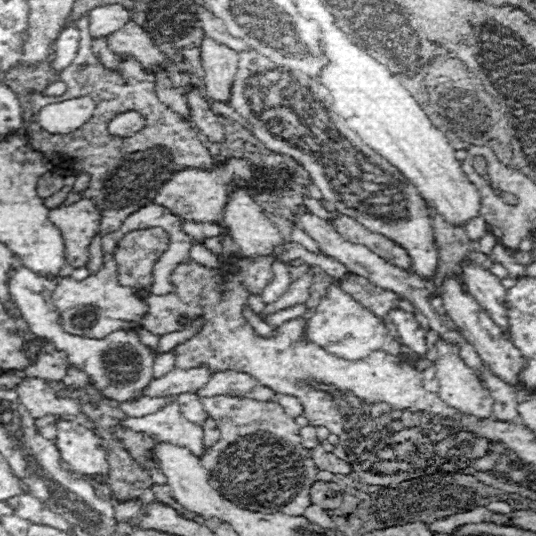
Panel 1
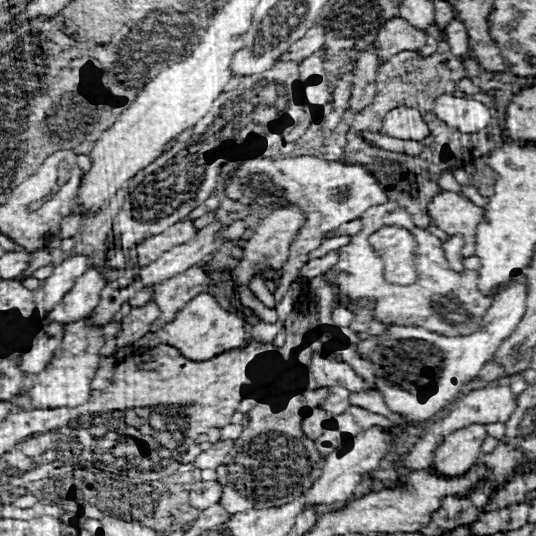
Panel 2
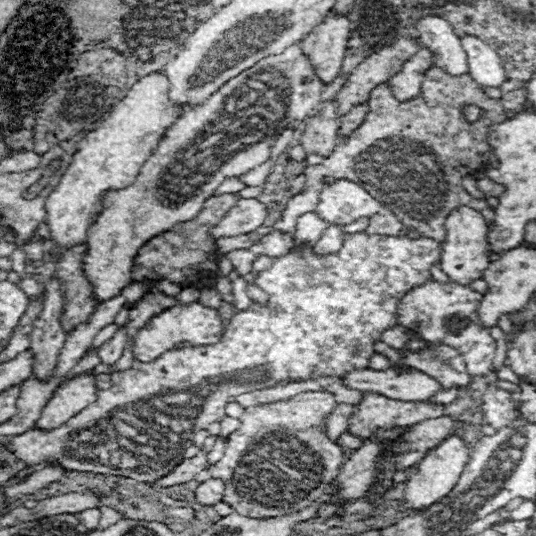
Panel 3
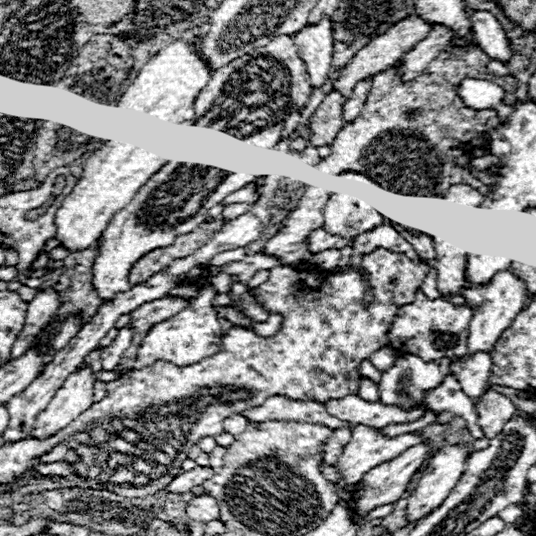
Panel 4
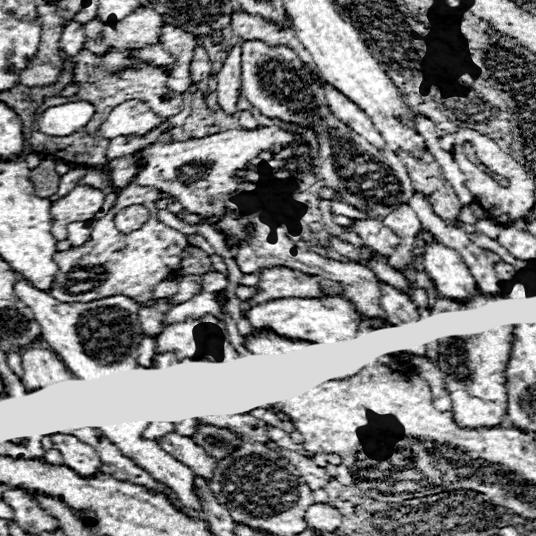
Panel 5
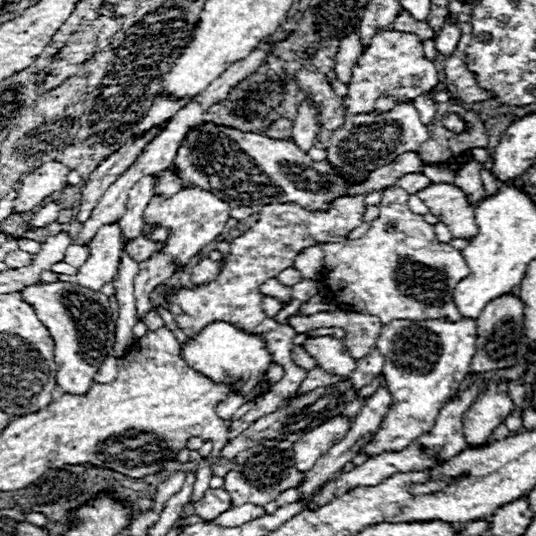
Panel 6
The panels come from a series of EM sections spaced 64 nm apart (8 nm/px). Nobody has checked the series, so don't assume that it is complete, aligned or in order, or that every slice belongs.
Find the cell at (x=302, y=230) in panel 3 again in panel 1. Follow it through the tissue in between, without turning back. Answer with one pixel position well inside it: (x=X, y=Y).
(x=197, y=232)

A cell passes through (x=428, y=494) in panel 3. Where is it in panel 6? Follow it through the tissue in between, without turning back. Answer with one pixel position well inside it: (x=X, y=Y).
(x=494, y=406)

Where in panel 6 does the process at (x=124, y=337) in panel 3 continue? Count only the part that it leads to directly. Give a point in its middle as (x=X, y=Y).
(x=195, y=220)

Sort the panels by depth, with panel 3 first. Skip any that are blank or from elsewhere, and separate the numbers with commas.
3, 4, 1, 2, 5, 6

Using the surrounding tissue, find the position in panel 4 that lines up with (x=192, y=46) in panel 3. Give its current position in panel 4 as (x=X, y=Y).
(x=204, y=25)

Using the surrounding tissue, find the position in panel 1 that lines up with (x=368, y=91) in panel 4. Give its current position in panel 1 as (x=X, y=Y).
(x=165, y=98)

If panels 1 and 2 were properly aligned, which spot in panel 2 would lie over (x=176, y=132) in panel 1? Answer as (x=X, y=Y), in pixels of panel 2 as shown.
(x=359, y=135)

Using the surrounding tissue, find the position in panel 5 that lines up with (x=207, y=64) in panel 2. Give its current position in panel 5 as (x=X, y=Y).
(x=323, y=22)

